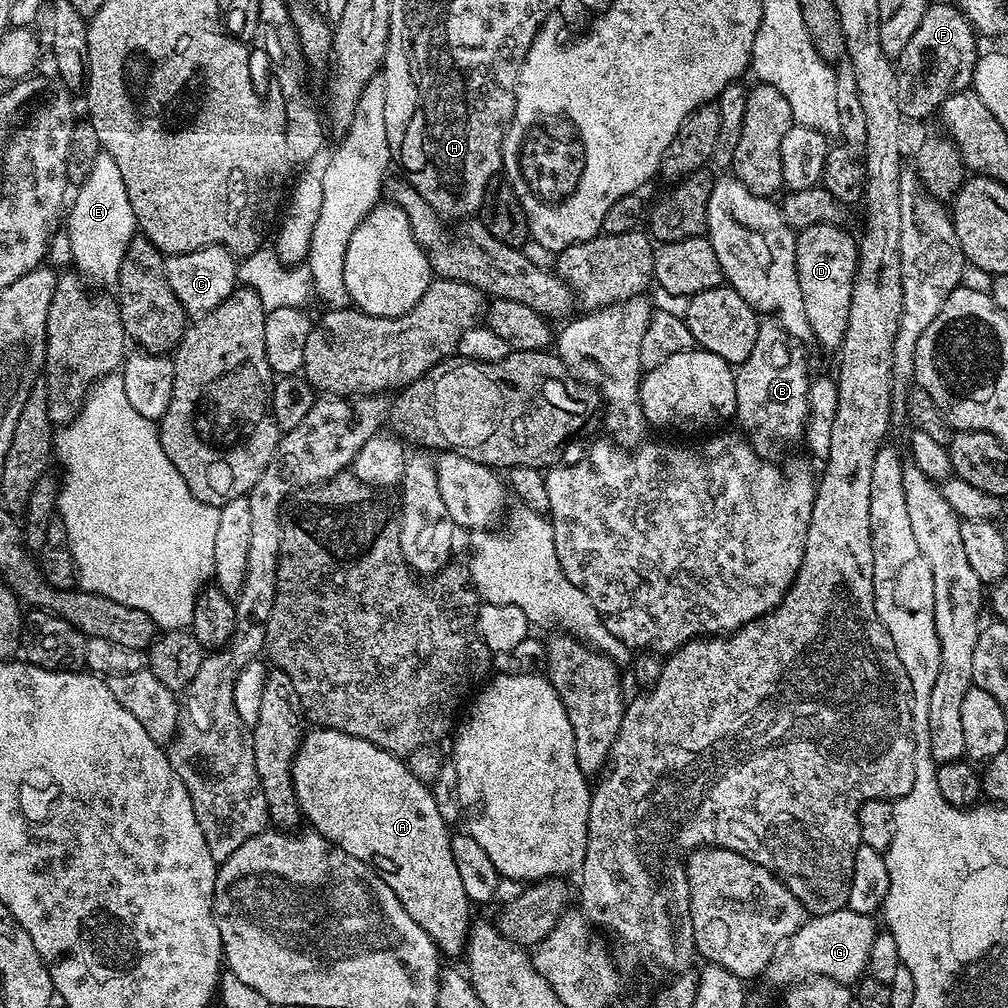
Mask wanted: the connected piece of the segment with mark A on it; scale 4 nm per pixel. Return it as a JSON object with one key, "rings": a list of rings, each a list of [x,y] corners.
{"rings":[[[316,726],[305,731],[304,739],[300,741],[300,748],[296,751],[296,757],[292,763],[292,781],[294,782],[294,794],[298,798],[300,813],[305,821],[309,820],[312,823],[309,824],[311,831],[317,832],[332,844],[337,844],[339,848],[346,850],[346,854],[369,864],[382,878],[382,882],[386,882],[386,886],[390,886],[390,890],[394,890],[394,894],[398,894],[398,902],[402,902],[406,914],[410,914],[410,918],[414,918],[414,922],[418,922],[418,926],[422,926],[422,930],[426,930],[426,934],[430,934],[430,938],[445,957],[456,956],[459,952],[461,955],[467,949],[468,934],[474,923],[473,905],[468,899],[466,889],[462,887],[462,878],[458,875],[458,865],[454,862],[450,825],[442,818],[442,814],[438,814],[438,805],[435,804],[432,797],[431,787],[418,782],[418,778],[414,778],[414,774],[410,774],[407,763],[401,757],[394,756],[391,752],[382,750],[362,738],[354,738],[350,734],[339,732],[333,728]]]}

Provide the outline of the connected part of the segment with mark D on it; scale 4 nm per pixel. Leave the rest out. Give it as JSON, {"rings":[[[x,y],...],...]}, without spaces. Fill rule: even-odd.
{"rings":[[[835,223],[799,229],[796,237],[796,269],[802,306],[812,327],[815,343],[839,349],[850,314],[850,294],[856,277],[858,244]]]}

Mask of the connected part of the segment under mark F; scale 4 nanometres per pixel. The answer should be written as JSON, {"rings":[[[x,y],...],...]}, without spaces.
{"rings":[[[929,3],[918,30],[914,30],[906,50],[895,57],[898,78],[898,110],[905,121],[924,120],[928,115],[939,113],[941,106],[954,94],[965,91],[972,83],[978,55],[977,33],[955,3]]]}

